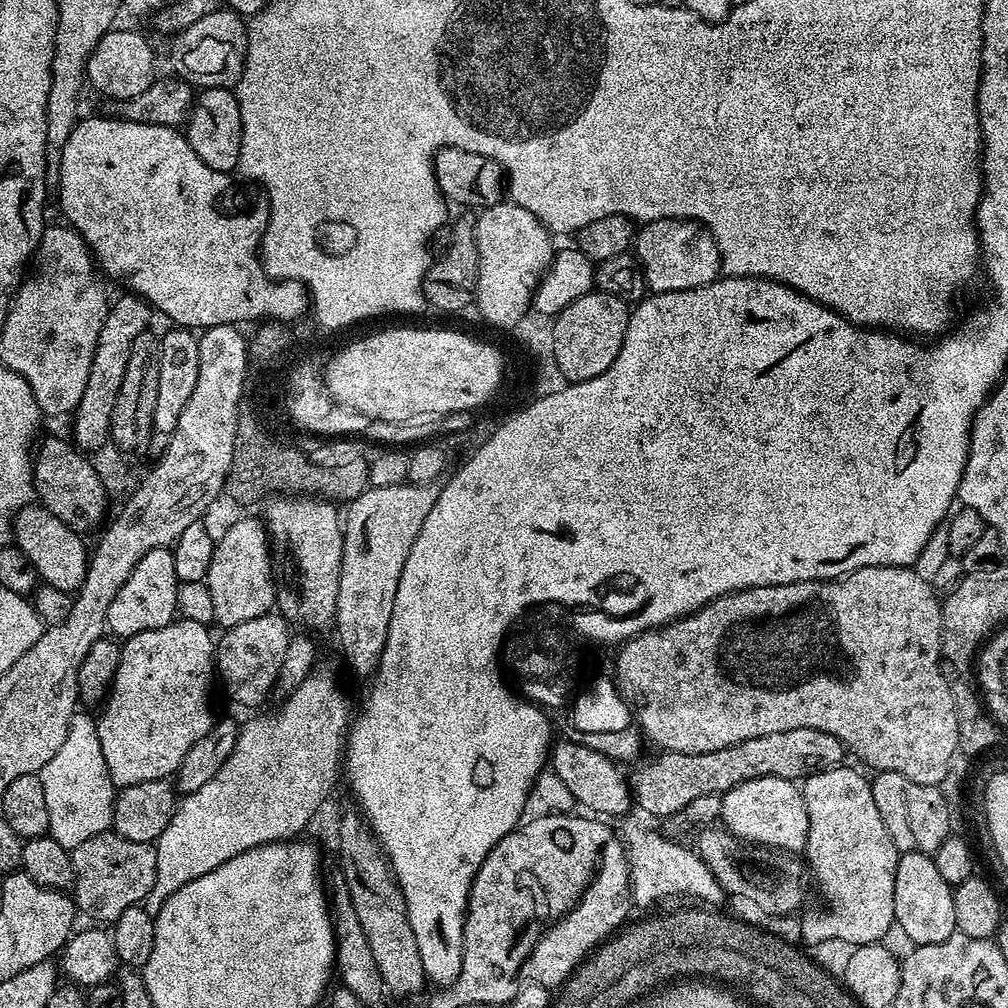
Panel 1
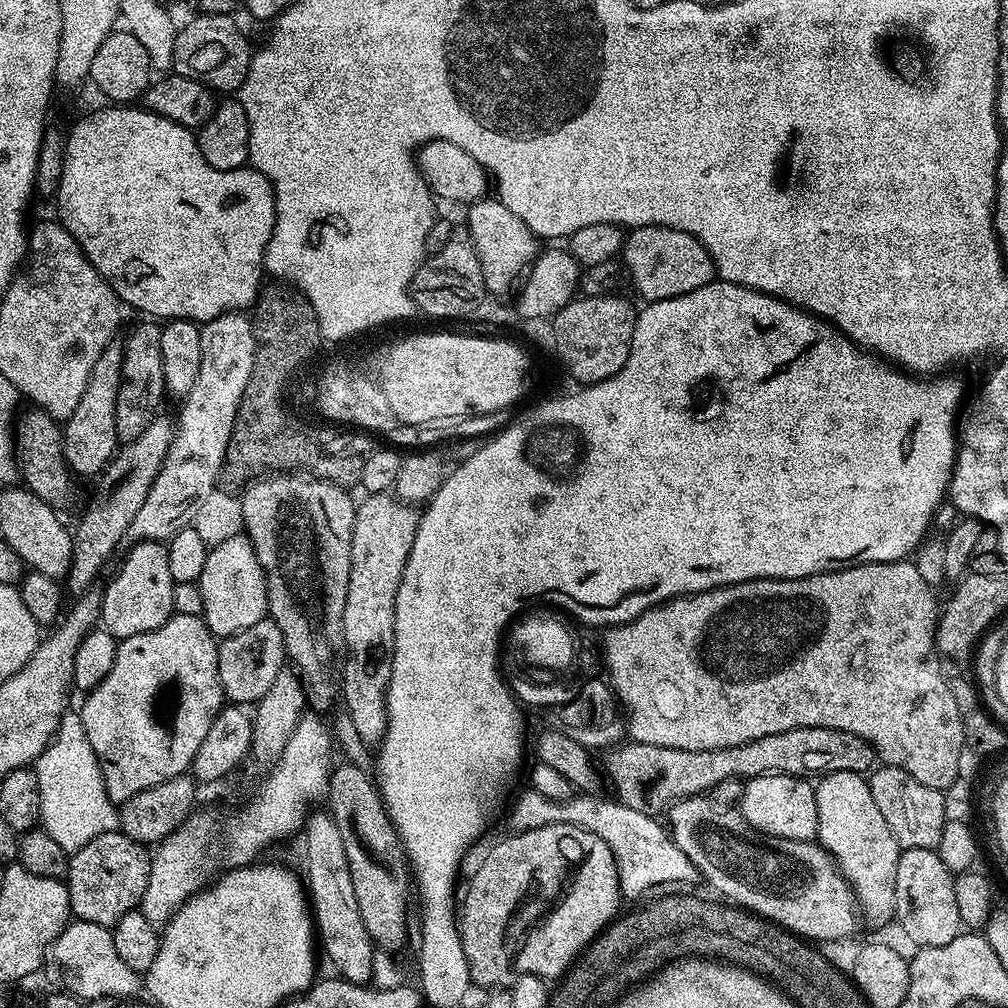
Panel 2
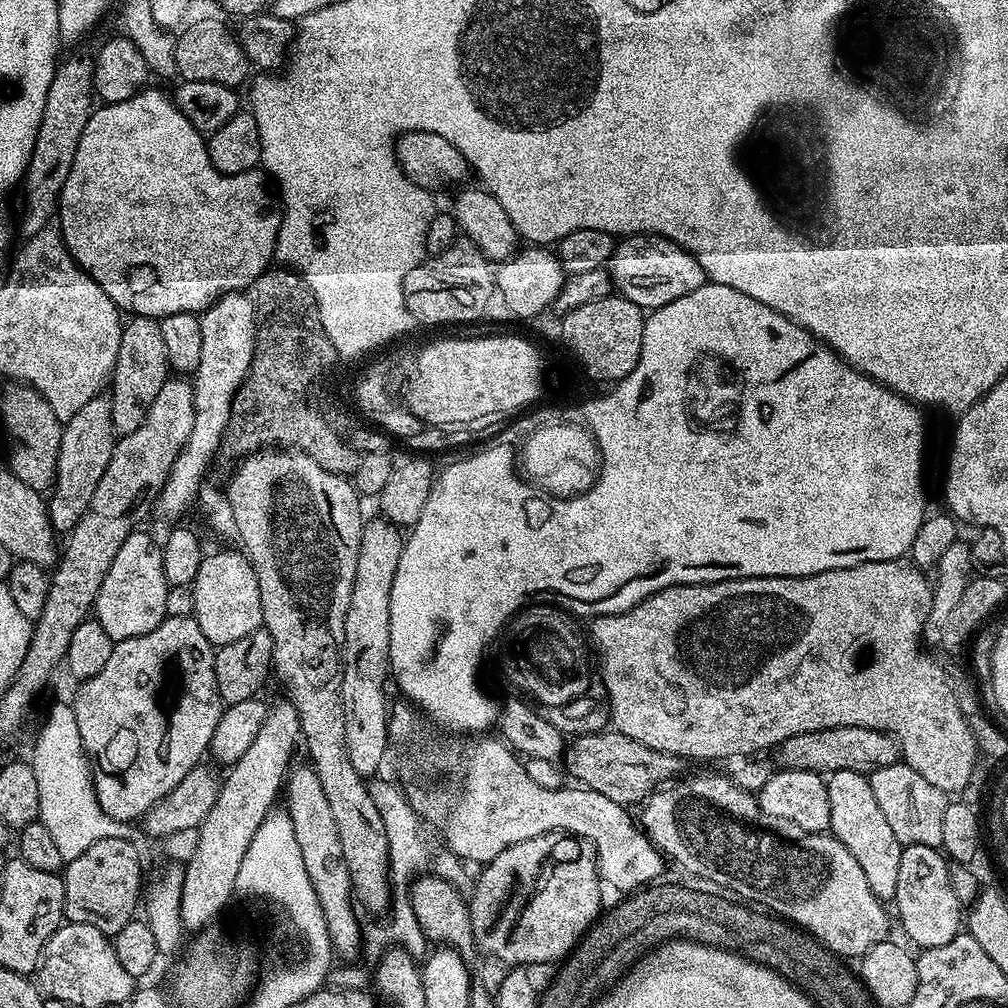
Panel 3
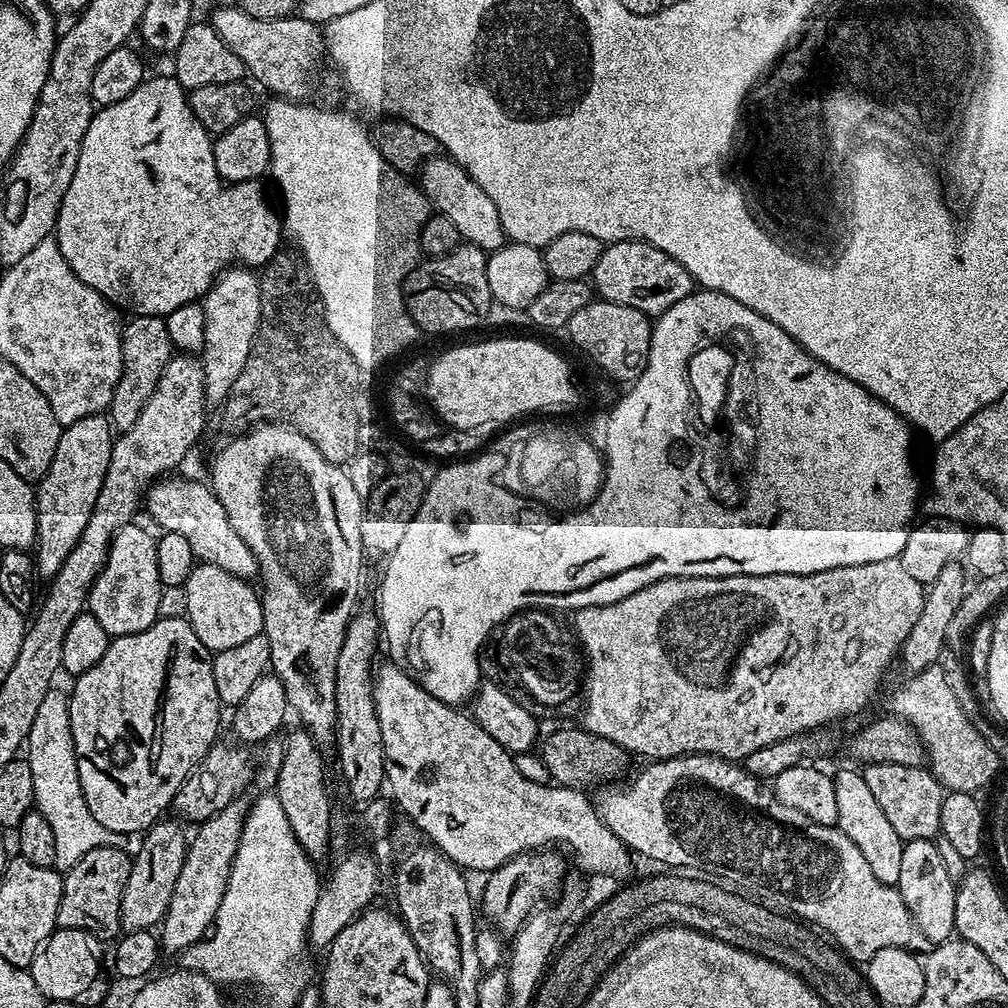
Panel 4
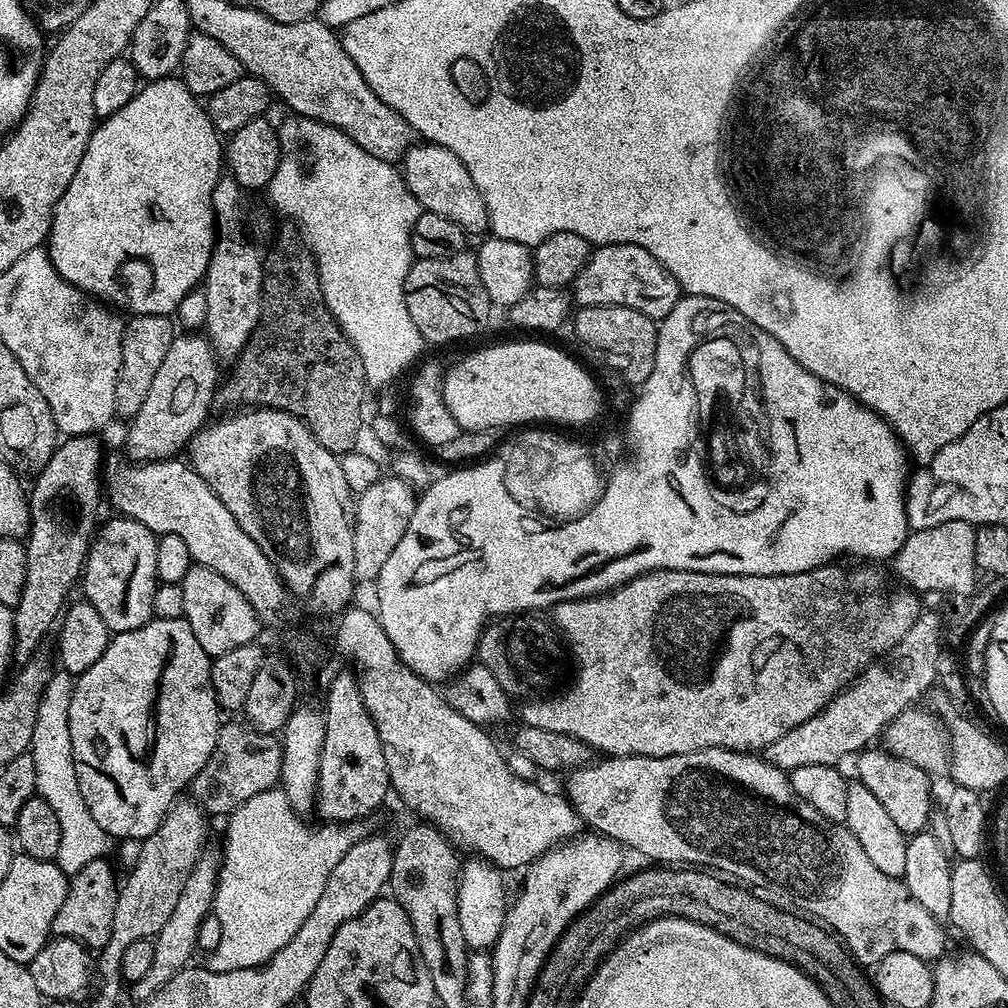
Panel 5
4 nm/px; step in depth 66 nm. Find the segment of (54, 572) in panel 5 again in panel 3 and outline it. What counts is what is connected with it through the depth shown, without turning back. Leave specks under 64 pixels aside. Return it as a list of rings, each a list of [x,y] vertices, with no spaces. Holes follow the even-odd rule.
[[[101,394],[86,402],[74,418],[63,421],[62,442],[58,446],[58,466],[56,467],[56,497],[47,501],[48,517],[52,529],[57,534],[67,534],[72,527],[86,514],[86,506],[90,506],[90,497],[98,487],[106,465],[110,462],[110,454],[117,442],[114,430],[114,418],[110,414],[111,399]]]

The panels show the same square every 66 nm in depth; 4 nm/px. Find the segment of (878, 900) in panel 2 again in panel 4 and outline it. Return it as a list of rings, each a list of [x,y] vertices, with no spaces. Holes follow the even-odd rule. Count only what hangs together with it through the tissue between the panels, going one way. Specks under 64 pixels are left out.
[[[863,771],[835,773],[836,793],[838,794],[838,818],[836,824],[840,831],[862,850],[862,858],[870,862],[870,870],[878,877],[878,882],[891,884],[898,882],[898,873],[902,866],[902,850],[905,841],[894,834],[894,826],[890,826],[890,821],[886,819],[886,814],[882,814],[878,801],[874,799],[874,793],[866,786],[866,778]]]

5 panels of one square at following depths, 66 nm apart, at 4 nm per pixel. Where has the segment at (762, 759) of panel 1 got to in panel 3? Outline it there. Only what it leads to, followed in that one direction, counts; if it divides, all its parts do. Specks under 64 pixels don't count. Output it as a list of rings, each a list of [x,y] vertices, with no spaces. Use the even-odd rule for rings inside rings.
[[[838,726],[810,734],[794,734],[794,738],[786,738],[776,745],[774,755],[775,763],[781,769],[810,770],[821,774],[850,770],[867,774],[897,763],[900,760],[900,747],[887,732],[870,730],[866,726]],[[615,730],[575,737],[565,747],[562,757],[565,773],[571,779],[573,776],[577,785],[598,794],[606,794],[610,802],[625,806],[643,805],[657,788],[681,775],[680,764],[682,765],[681,757],[650,750],[650,746],[642,746],[642,742],[634,742],[634,738],[626,738],[626,734]]]

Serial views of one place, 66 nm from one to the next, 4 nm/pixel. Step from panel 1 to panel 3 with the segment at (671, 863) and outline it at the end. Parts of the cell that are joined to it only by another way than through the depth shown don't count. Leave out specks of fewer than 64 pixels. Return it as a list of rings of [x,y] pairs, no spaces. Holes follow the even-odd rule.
[[[393,703],[388,714],[388,739],[393,745],[417,744],[416,753],[412,756],[408,768],[412,772],[420,772],[412,776],[403,790],[410,806],[424,824],[444,832],[442,840],[447,844],[454,855],[465,862],[484,866],[502,850],[526,839],[538,838],[547,832],[565,832],[571,836],[581,837],[592,844],[596,851],[596,862],[599,868],[599,877],[605,885],[617,888],[620,894],[631,894],[653,882],[659,881],[664,872],[665,857],[659,848],[652,843],[652,839],[645,834],[644,829],[634,819],[625,805],[610,802],[606,794],[598,794],[594,790],[583,786],[565,786],[558,790],[546,790],[536,785],[526,774],[524,760],[513,752],[503,739],[484,740],[488,738],[464,738],[456,748],[456,757],[449,762],[448,768],[452,771],[452,797],[448,800],[448,792],[442,785],[436,784],[428,792],[428,776],[424,771],[428,768],[428,740],[420,733],[422,716],[411,703]]]

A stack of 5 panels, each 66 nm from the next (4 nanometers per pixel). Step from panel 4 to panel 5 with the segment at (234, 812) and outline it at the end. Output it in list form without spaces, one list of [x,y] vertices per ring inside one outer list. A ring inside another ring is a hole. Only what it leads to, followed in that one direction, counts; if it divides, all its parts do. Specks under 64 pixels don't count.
[[[211,850],[205,851],[198,858],[194,870],[190,870],[190,878],[186,878],[186,886],[182,886],[182,894],[174,906],[174,914],[170,914],[170,922],[162,926],[162,930],[154,937],[154,959],[150,970],[140,980],[131,985],[132,996],[137,1002],[149,1000],[174,974],[189,967],[192,952],[197,951],[198,930],[202,922],[213,911],[216,884],[219,882],[221,857]]]

